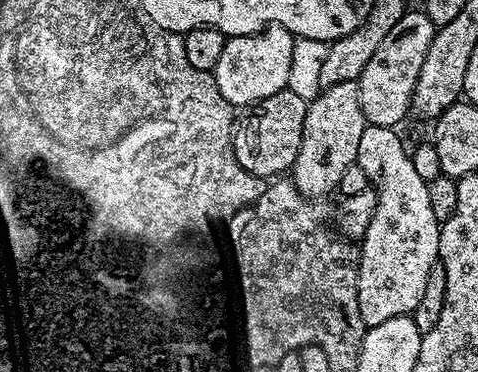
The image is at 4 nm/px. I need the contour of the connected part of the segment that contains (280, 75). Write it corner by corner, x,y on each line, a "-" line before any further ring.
264,25
257,33
227,38
221,59
217,59
217,67
213,71
221,95
225,95
233,107
246,107
286,89
295,39
295,34
280,25

